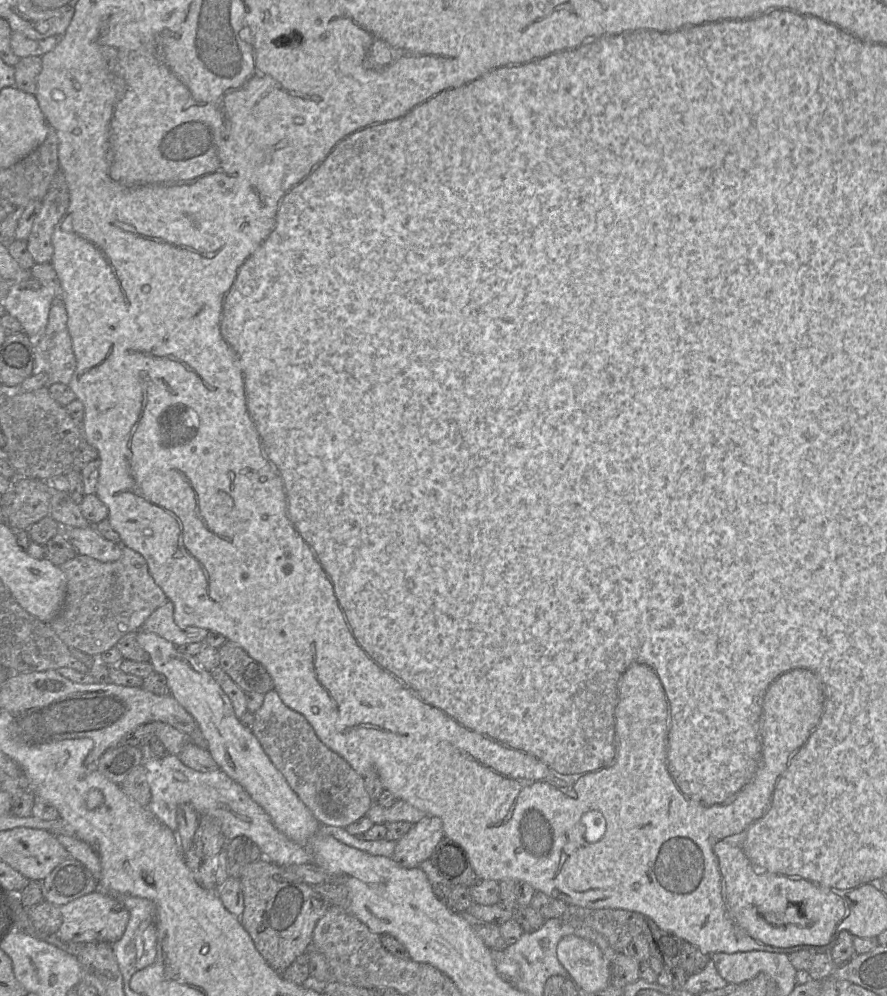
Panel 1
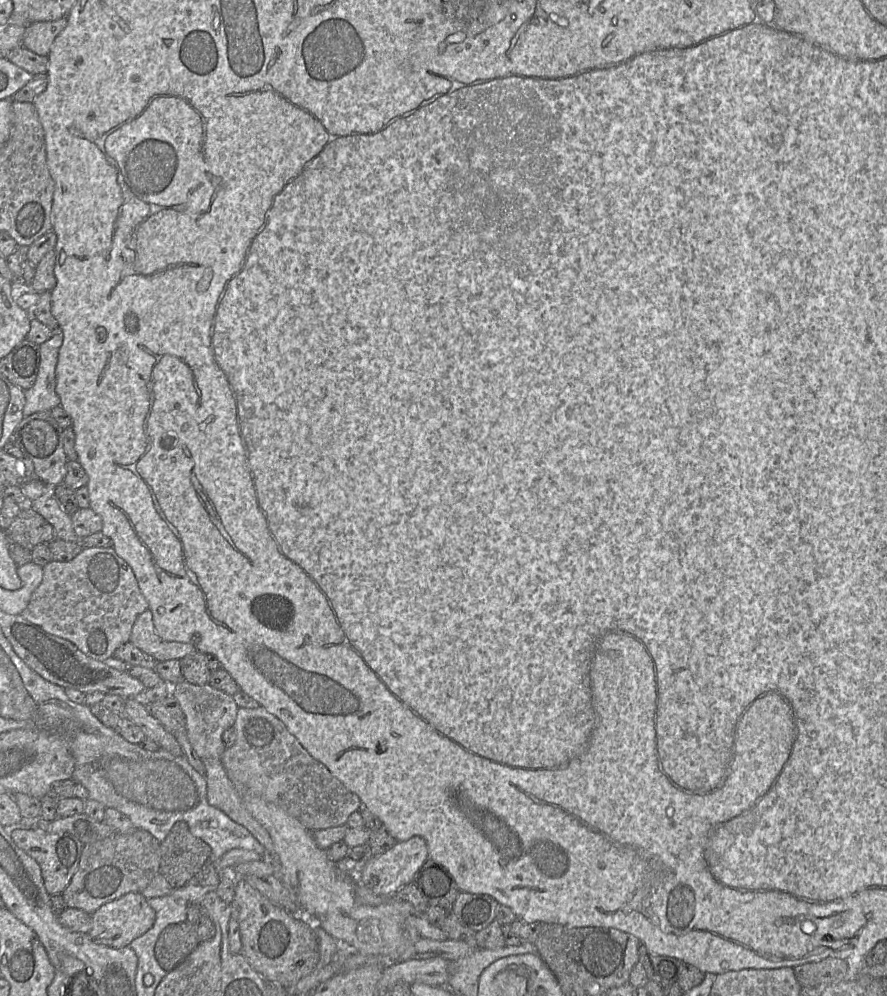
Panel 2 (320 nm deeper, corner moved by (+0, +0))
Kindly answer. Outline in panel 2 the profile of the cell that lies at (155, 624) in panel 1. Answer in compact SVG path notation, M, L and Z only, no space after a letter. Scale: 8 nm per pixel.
M150 609L137 617L132 628L130 642L159 662L171 659L180 660L197 651L190 643L162 639L155 630Z

